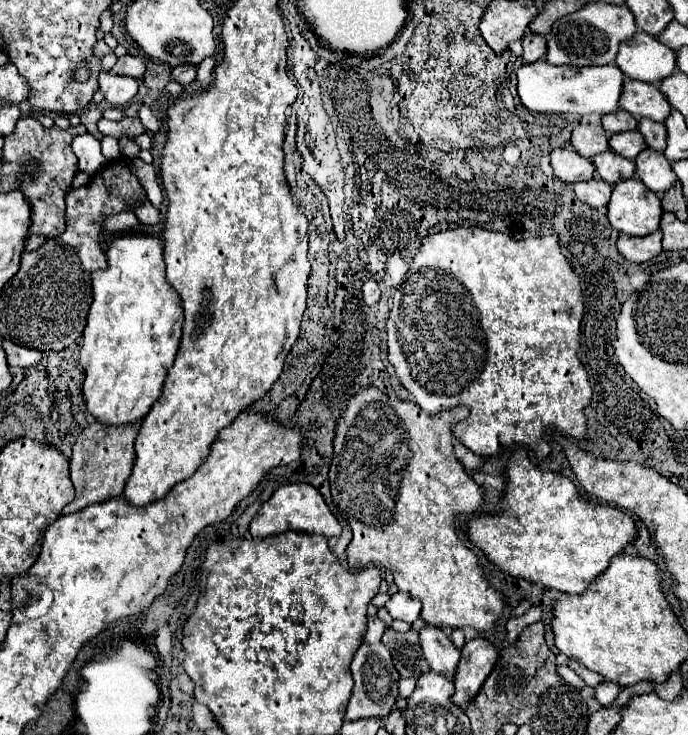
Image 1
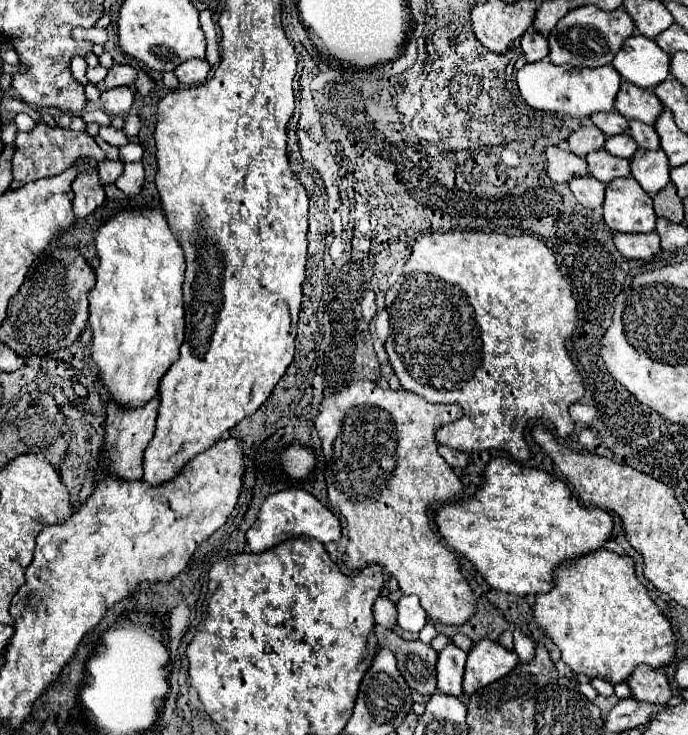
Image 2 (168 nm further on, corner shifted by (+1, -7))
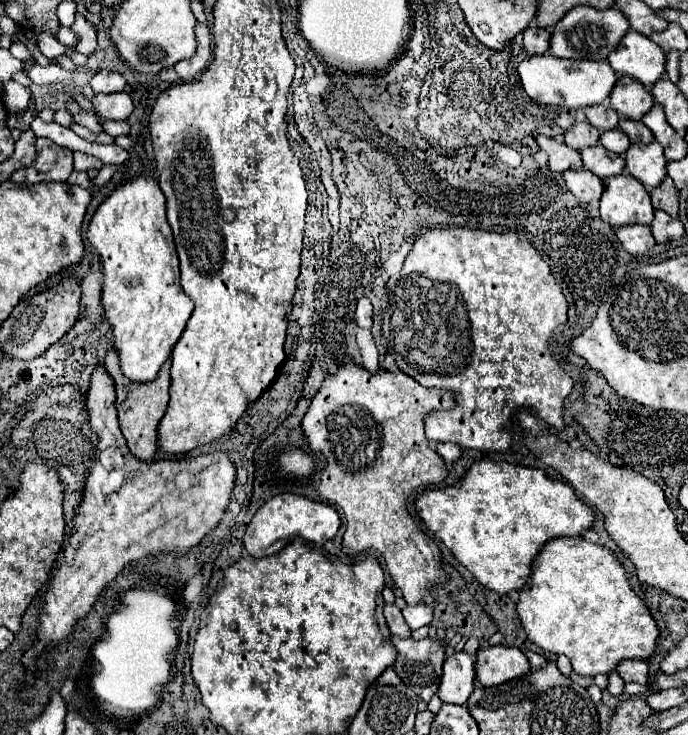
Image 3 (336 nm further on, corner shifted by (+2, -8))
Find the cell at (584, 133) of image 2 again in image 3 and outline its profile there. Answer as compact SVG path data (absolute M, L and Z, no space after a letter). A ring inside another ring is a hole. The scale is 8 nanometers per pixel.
M589 122L575 124L565 132L565 144L575 150L583 150L587 146L599 144L599 130L595 130Z

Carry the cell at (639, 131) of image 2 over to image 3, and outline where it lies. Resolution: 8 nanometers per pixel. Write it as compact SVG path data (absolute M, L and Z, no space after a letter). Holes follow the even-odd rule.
M621 118L619 120L619 128L623 128L623 132L629 136L631 142L651 144L655 140L653 134L651 134L651 130L643 122L635 122L635 120L629 120L629 118Z

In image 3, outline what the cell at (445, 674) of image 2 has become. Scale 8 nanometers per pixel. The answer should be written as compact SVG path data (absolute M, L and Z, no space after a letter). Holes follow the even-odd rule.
M455 652L453 656L447 656L443 664L443 678L437 696L441 698L441 702L465 704L475 688L473 680L475 680L475 660L465 652Z

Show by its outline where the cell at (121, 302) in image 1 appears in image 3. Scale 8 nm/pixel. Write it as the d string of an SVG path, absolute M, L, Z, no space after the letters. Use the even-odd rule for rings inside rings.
M143 174L119 186L97 208L87 230L87 240L101 256L103 264L101 304L105 308L105 318L113 330L113 350L119 358L119 368L131 382L141 384L153 382L153 378L157 378L157 372L161 370L161 364L165 364L165 360L171 356L171 350L177 344L193 312L193 302L183 292L179 282L179 260L169 222L165 218L165 196L159 184L151 176Z

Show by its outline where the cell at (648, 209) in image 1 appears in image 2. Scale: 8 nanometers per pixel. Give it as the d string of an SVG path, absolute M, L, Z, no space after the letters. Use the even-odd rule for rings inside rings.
M634 177L616 179L606 185L604 221L612 231L650 233L656 225L652 197L634 181Z

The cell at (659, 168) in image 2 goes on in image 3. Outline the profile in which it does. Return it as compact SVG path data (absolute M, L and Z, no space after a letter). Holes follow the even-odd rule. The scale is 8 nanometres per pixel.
M659 142L651 144L631 144L625 152L625 170L637 178L649 192L657 188L667 176L667 160L663 156L663 146Z

